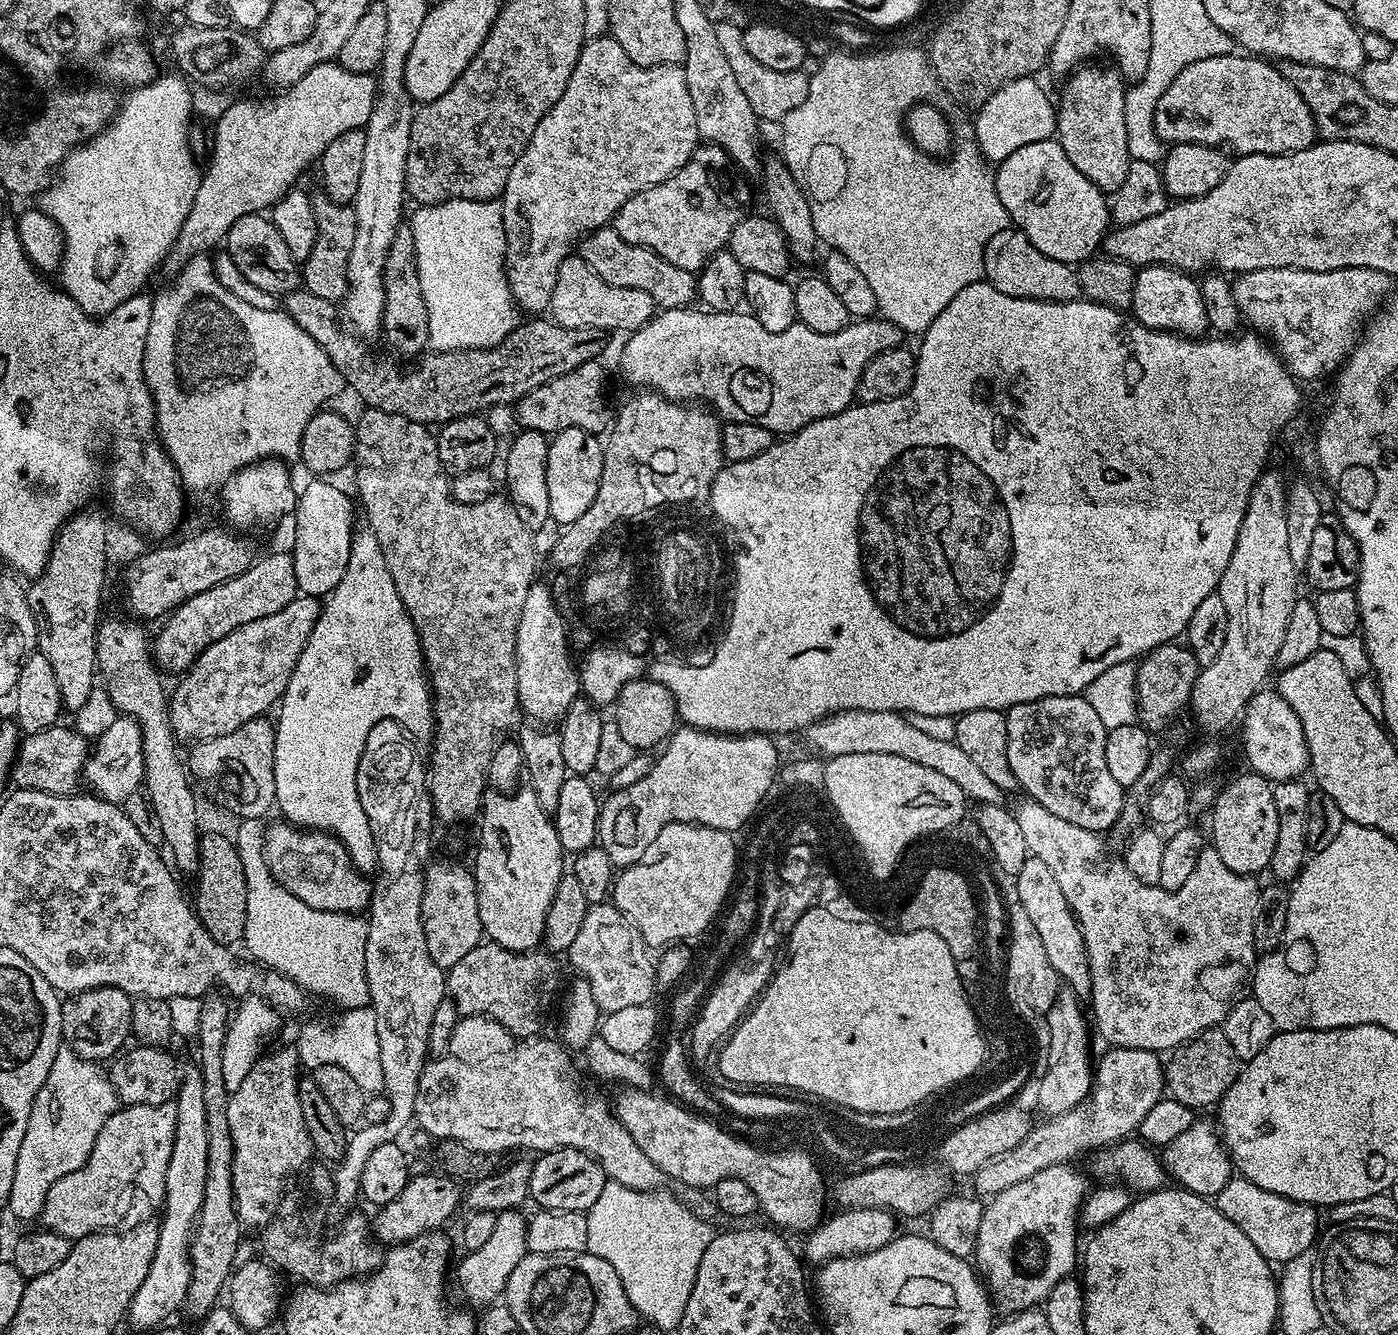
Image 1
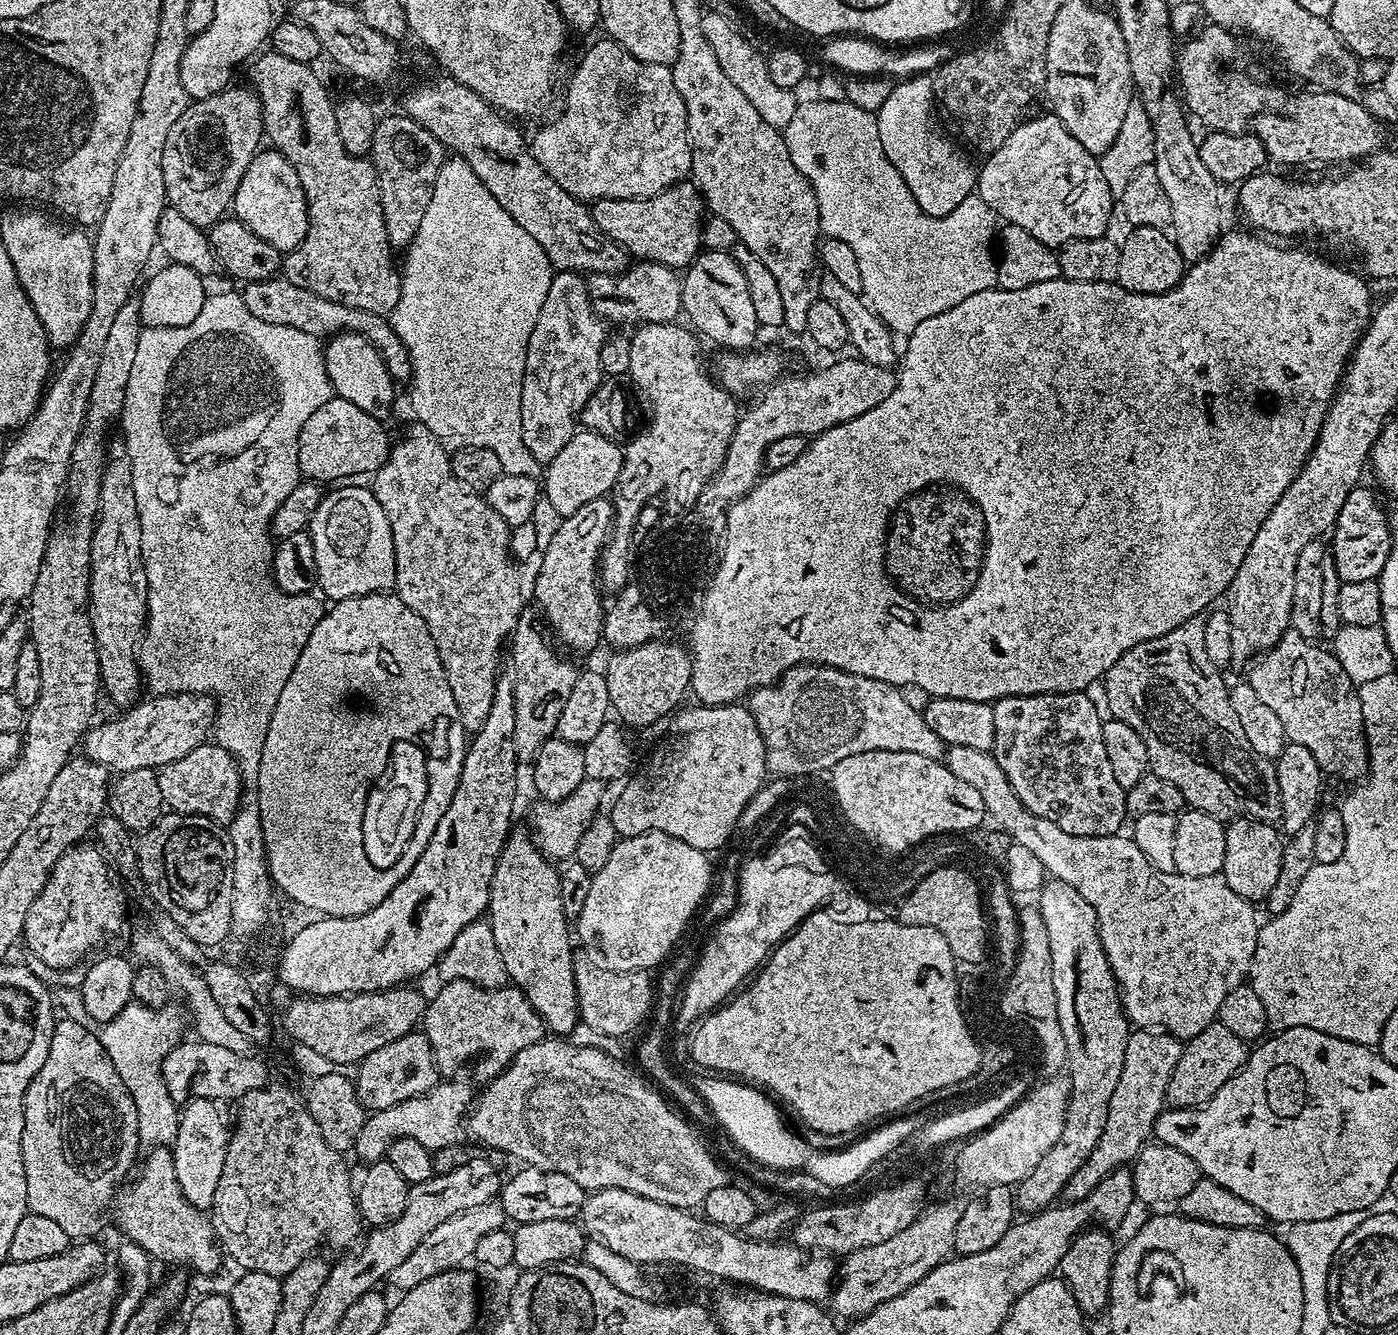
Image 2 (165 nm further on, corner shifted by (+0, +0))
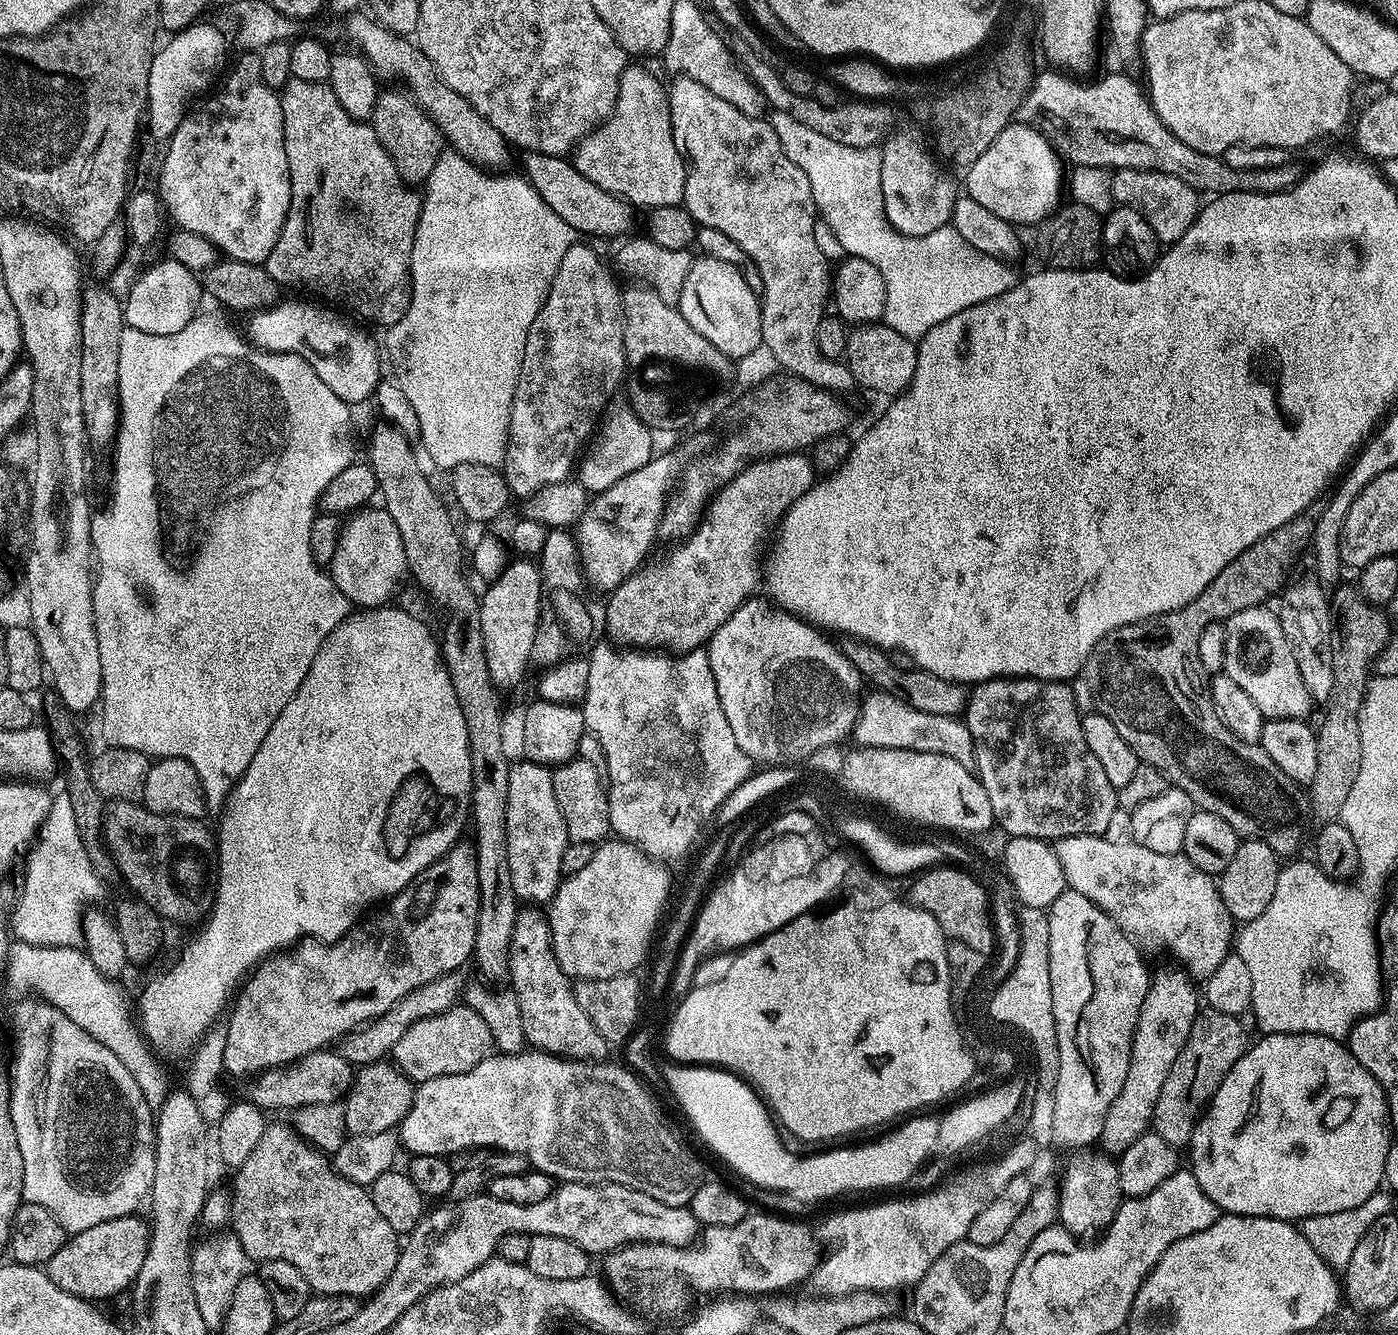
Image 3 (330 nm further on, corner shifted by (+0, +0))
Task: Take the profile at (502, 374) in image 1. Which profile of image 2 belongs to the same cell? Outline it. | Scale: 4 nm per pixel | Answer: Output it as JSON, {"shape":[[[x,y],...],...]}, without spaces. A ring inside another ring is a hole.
{"shape":[[[283,278],[245,283],[242,295],[246,310],[250,310],[250,314],[262,322],[270,322],[274,326],[290,326],[317,338],[331,338],[341,332],[356,332],[364,336],[376,347],[394,381],[411,381],[412,362],[406,346],[385,317],[330,302],[330,298],[318,298],[318,294],[310,294],[310,290],[302,290],[302,286],[294,286],[294,282]]]}

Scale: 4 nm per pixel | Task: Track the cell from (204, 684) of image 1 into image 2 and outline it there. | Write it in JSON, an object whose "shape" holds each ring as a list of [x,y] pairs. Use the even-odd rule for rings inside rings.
{"shape":[[[180,692],[178,695],[155,696],[131,705],[122,716],[104,724],[97,723],[85,733],[82,741],[85,757],[96,761],[115,773],[154,768],[159,769],[184,758],[190,750],[207,741],[208,733],[215,727],[218,705],[204,693]]]}

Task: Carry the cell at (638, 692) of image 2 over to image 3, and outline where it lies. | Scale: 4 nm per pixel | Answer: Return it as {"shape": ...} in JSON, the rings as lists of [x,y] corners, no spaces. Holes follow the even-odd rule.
{"shape":[[[804,454],[765,458],[750,464],[715,495],[706,517],[687,537],[682,548],[662,564],[649,563],[643,570],[638,570],[607,597],[607,639],[613,645],[627,646],[632,650],[667,650],[672,654],[687,654],[703,649],[712,635],[744,605],[744,601],[753,599],[755,592],[752,591],[762,584],[760,547],[768,531],[770,536],[783,520],[788,507],[809,492],[817,479],[811,459]]]}

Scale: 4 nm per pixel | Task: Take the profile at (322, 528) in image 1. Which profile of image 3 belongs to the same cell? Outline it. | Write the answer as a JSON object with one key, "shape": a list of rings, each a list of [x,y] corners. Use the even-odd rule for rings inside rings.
{"shape":[[[369,507],[360,510],[340,532],[334,558],[330,565],[330,575],[336,588],[349,602],[365,608],[382,608],[393,603],[396,591],[409,579],[406,550],[402,546],[402,534],[394,526],[394,518],[383,507]]]}

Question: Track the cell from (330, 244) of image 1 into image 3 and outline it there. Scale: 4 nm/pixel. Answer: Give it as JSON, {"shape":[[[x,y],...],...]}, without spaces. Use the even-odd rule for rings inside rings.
{"shape":[[[292,80],[290,86],[283,89],[282,103],[284,105],[284,135],[290,141],[286,143],[286,158],[292,182],[292,209],[270,258],[265,260],[262,266],[268,271],[270,278],[274,278],[274,282],[285,289],[305,288],[306,291],[313,292],[317,296],[313,296],[317,301],[328,306],[335,306],[341,313],[357,321],[369,320],[372,324],[381,324],[381,329],[387,330],[408,313],[408,307],[412,301],[412,247],[416,237],[416,227],[420,221],[421,193],[401,181],[394,162],[386,154],[382,142],[378,142],[376,131],[373,130],[371,123],[350,118],[350,114],[342,110],[334,90],[329,88],[327,83]]]}

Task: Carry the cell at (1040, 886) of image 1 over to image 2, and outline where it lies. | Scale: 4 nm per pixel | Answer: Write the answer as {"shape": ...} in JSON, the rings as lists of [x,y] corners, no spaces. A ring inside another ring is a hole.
{"shape":[[[1049,879],[1038,895],[1042,922],[1046,922],[1046,934],[1050,934],[1050,966],[1057,998],[1057,1022],[1065,1039],[1069,1089],[1068,1109],[1058,1142],[1054,1142],[1054,1146],[1046,1150],[1046,1158],[1015,1185],[1014,1204],[1024,1214],[1049,1207],[1063,1193],[1074,1170],[1078,1170],[1090,1150],[1096,1148],[1098,1138],[1102,1138],[1110,1094],[1114,1094],[1114,1086],[1118,1086],[1130,1035],[1130,1025],[1120,1004],[1120,989],[1116,987],[1116,979],[1102,950],[1090,902],[1086,902],[1074,886],[1054,879]]]}

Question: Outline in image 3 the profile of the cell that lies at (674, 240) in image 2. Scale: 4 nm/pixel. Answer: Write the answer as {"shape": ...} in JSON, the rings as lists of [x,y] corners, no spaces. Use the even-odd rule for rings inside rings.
{"shape":[[[529,152],[523,158],[525,160],[522,172],[532,189],[542,197],[546,206],[550,206],[550,210],[554,210],[554,214],[558,214],[558,218],[562,218],[562,222],[566,222],[575,232],[583,235],[585,232],[588,236],[620,236],[619,238],[627,237],[631,233],[628,231],[632,228],[633,205],[621,196],[615,196],[594,186],[594,182],[583,176],[571,159],[564,156],[547,156],[541,152]]]}

